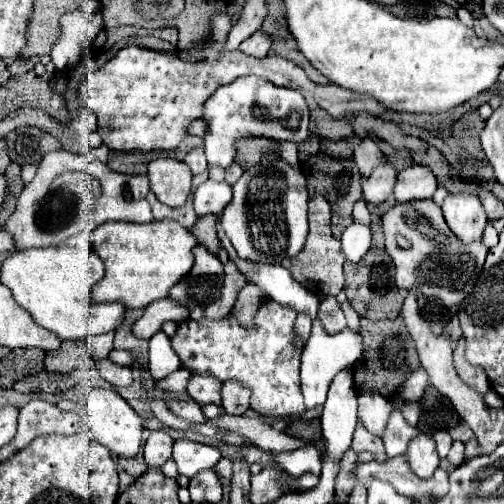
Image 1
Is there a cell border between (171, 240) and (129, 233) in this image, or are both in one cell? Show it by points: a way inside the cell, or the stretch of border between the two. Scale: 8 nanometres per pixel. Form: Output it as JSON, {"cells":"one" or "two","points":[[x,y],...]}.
{"cells":"one","points":[[151,236]]}

